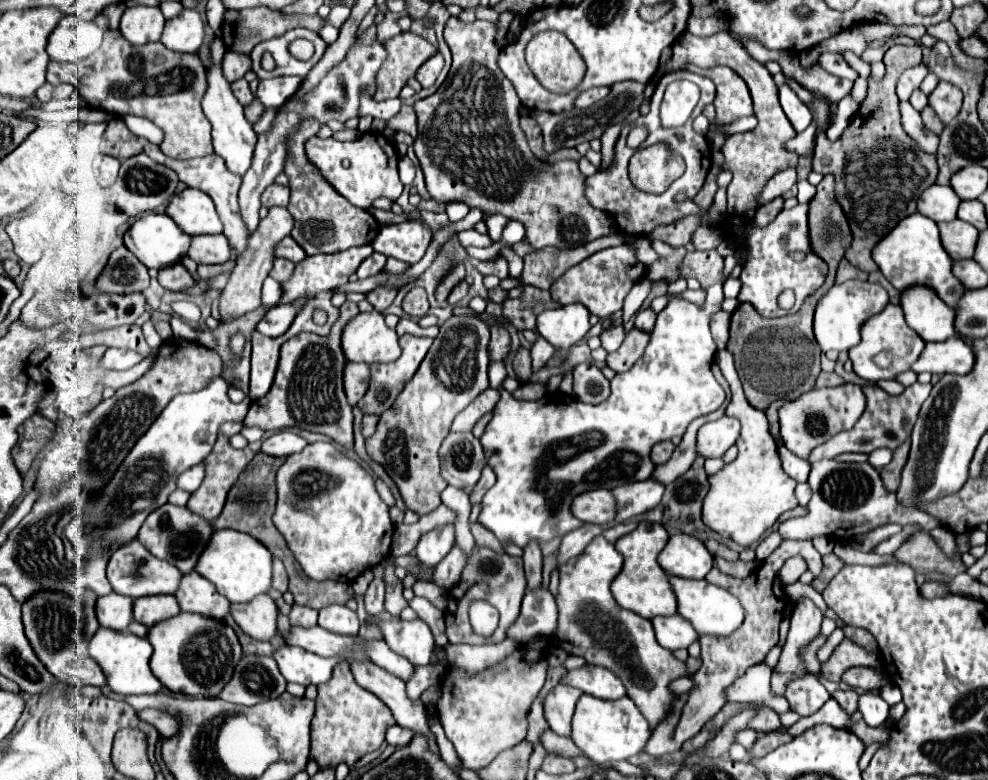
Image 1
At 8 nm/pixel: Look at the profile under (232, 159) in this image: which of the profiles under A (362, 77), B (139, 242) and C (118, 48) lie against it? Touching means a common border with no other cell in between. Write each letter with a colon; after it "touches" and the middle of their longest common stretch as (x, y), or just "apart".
A: touches (252, 157)
B: apart
C: touches (205, 114)

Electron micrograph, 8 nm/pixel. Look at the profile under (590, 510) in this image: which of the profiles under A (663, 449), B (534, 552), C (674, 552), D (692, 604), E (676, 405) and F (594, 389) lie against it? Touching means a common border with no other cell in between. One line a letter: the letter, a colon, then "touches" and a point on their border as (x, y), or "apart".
A: apart
B: apart
C: apart
D: apart
E: touches (579, 495)
F: apart

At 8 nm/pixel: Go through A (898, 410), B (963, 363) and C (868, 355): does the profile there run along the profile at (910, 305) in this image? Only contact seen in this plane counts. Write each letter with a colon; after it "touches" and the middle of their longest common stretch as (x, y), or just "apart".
A: apart
B: touches (941, 341)
C: touches (910, 325)

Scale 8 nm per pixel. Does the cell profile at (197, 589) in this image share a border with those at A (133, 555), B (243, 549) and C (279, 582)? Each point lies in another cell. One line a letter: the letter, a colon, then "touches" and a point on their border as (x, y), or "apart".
A: touches (179, 585)
B: touches (213, 585)
C: apart

